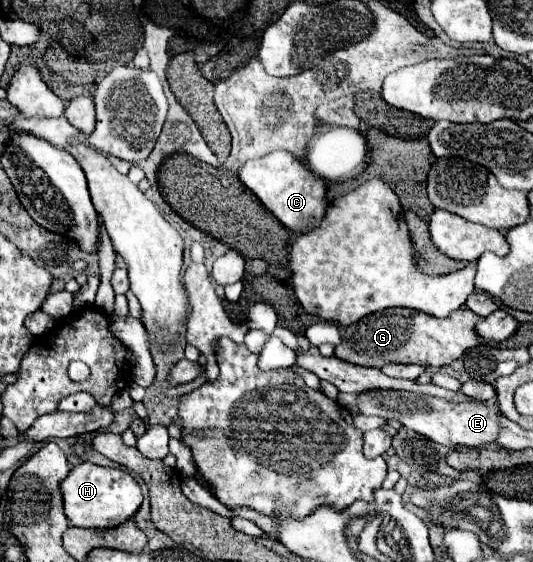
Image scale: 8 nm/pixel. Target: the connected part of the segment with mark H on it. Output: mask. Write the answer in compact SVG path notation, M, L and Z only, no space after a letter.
M92 463L76 465L68 477L60 483L64 513L74 527L94 527L94 529L108 529L126 523L142 503L142 491L136 479L114 467L100 467Z

